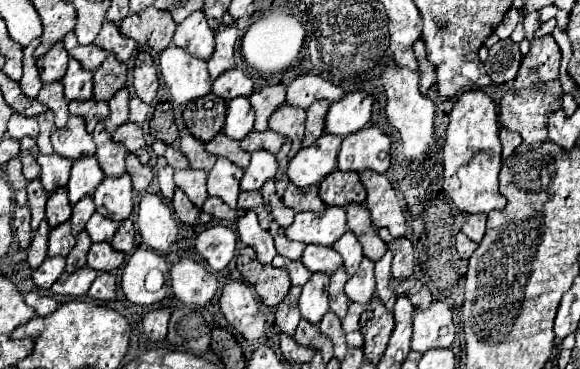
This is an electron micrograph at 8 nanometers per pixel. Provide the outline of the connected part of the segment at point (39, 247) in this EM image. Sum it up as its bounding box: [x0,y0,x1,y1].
[27,220,49,268]

